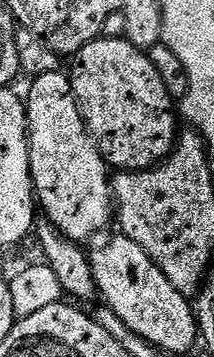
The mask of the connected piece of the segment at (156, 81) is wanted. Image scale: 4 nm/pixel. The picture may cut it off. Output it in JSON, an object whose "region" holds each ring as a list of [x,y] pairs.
{"region":[[[99,36],[80,53],[73,55],[72,62],[74,67],[69,67],[68,70],[70,87],[82,109],[82,119],[85,120],[86,129],[90,131],[90,137],[98,145],[102,157],[115,171],[148,170],[170,156],[176,141],[176,102],[170,97],[168,88],[147,51],[137,50],[125,37],[110,39]]]}

